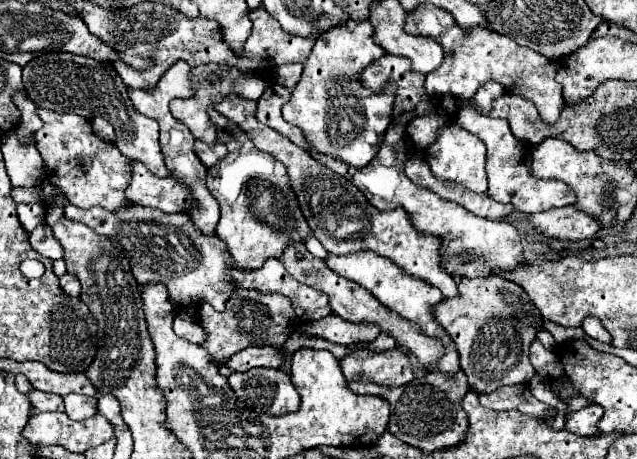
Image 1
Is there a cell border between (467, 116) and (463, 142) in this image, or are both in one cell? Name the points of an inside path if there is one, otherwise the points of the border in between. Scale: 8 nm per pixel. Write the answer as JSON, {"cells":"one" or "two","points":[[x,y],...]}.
{"cells":"two","points":[[453,120],[460,127],[466,129],[466,131],[476,135],[486,146],[487,161],[485,172],[488,182],[487,193]]}

